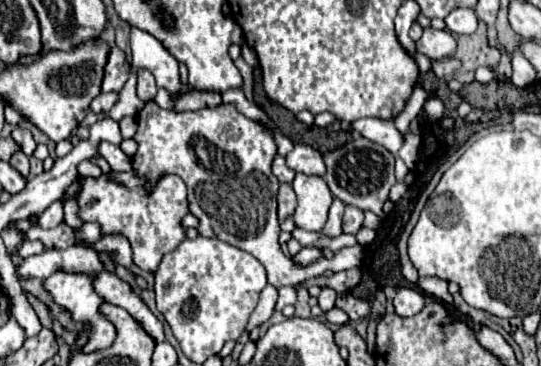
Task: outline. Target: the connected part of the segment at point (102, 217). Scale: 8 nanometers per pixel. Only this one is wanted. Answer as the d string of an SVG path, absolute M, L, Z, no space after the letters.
M134 169L128 173L108 171L100 177L80 177L78 217L88 223L98 223L102 235L124 235L132 243L134 265L144 271L156 273L162 257L172 253L184 239L186 229L182 225L184 215L188 215L186 185L176 175L164 175L156 181L154 189L148 193L144 177Z

